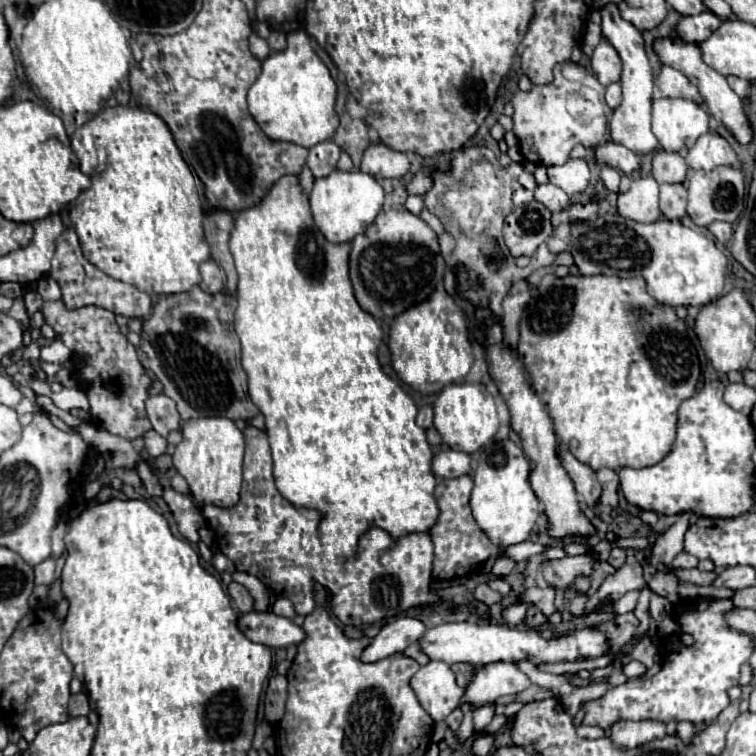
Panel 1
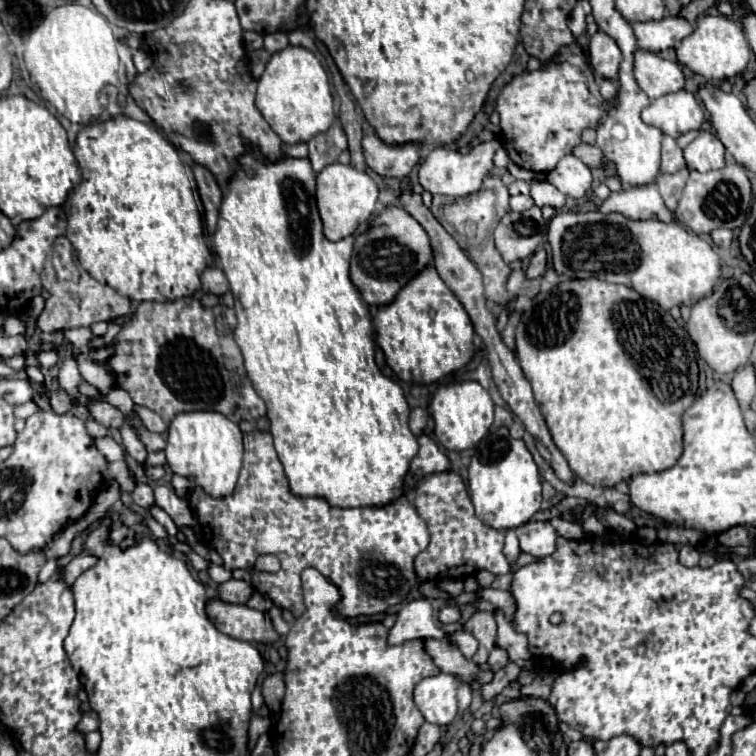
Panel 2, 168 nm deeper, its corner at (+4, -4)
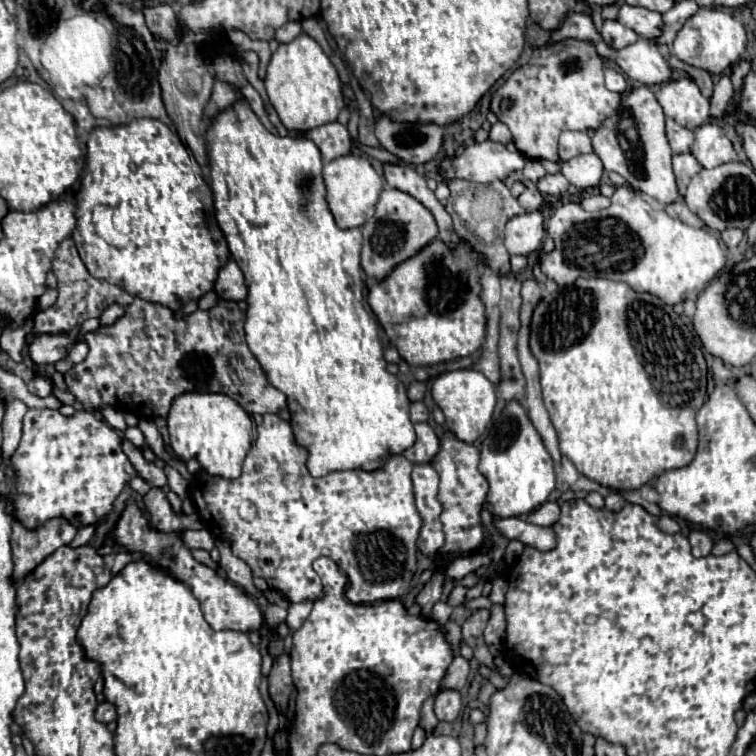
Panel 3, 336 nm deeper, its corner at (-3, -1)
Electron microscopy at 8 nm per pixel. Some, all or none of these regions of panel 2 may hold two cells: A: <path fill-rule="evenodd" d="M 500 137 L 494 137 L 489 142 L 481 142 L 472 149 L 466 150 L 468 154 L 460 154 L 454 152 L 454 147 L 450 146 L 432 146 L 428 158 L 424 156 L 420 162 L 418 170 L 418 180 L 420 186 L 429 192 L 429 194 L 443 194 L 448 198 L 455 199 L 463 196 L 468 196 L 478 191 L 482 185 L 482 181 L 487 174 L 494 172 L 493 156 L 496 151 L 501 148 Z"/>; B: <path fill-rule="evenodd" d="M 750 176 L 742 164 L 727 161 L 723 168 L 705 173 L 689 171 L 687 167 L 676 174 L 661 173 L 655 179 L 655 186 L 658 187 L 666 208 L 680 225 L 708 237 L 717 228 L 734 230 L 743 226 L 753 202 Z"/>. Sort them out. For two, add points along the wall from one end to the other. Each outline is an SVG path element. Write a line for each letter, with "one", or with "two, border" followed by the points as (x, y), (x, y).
A: one
B: two, border (689, 171), (681, 192), (674, 213)

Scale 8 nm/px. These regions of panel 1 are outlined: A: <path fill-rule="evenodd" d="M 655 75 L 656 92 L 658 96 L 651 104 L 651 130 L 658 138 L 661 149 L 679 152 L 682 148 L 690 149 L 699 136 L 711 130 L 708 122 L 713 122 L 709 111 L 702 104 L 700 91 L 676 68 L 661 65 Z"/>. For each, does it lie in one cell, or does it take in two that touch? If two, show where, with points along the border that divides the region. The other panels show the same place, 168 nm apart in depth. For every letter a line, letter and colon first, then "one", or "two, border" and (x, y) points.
A: two, border (658, 96), (692, 98), (701, 104)

